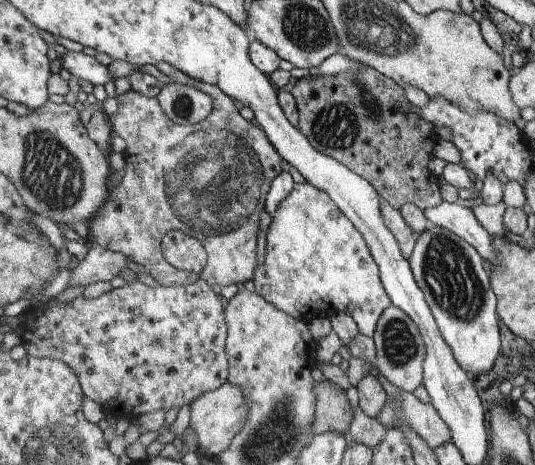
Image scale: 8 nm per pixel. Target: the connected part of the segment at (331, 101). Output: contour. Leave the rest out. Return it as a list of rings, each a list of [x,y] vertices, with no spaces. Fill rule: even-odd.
[[[362,65],[361,68],[348,69],[335,76],[310,74],[296,79],[290,93],[298,108],[297,127],[310,139],[314,148],[328,157],[334,157],[336,161],[370,181],[377,189],[378,196],[387,200],[391,206],[400,209],[405,203],[413,203],[424,211],[443,202],[439,186],[435,186],[437,178],[433,178],[427,170],[433,146],[437,142],[433,126],[429,121],[419,118],[414,106],[411,106],[410,110],[399,112],[401,104],[407,106],[409,102],[405,97],[404,88],[398,86],[392,78],[382,75],[374,68]],[[396,134],[401,134],[401,140],[407,140],[407,150],[399,149]]]

